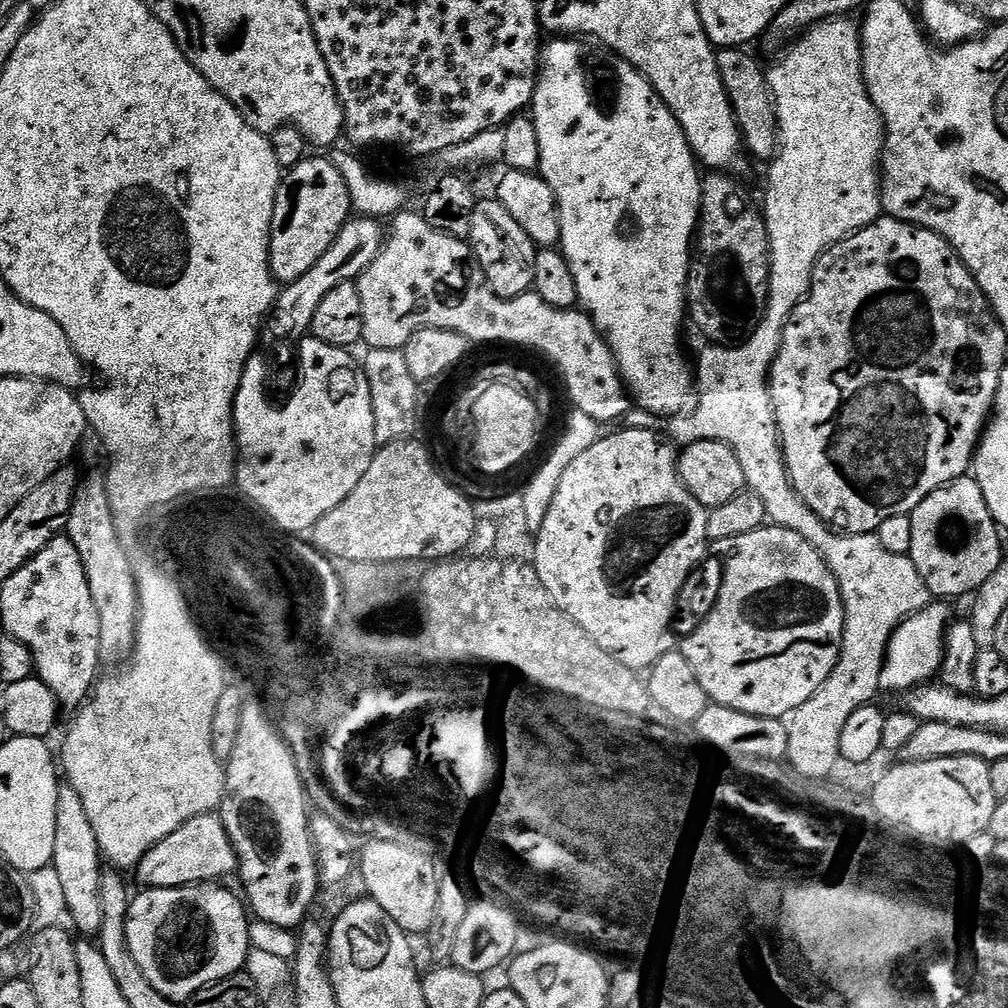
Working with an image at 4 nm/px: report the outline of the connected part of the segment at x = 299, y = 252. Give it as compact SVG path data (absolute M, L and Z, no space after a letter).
M320 156L313 160L305 158L287 169L274 202L268 251L268 268L272 277L284 286L302 278L302 274L306 274L306 270L310 270L310 266L330 250L334 238L338 238L353 212L346 178L342 178L338 166L334 166L331 159L324 157L323 160Z

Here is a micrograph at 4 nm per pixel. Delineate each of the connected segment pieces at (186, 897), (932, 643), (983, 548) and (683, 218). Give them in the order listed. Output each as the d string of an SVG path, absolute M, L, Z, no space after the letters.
M219 883L187 884L185 888L150 888L141 891L141 896L133 895L128 905L126 938L138 970L146 974L146 982L158 990L168 1000L186 1002L202 986L218 982L232 976L247 965L250 945L248 945L248 920L250 912L245 901L228 888L220 888Z
M929 602L922 611L908 616L896 627L888 643L888 653L884 655L884 669L880 675L880 687L885 693L911 693L927 685L935 677L932 675L941 671L946 629L954 620L951 610L944 604L947 603Z
M965 474L958 480L952 480L946 487L934 490L934 494L930 494L921 504L910 513L912 518L912 534L910 537L910 555L914 566L918 570L918 574L922 574L922 582L926 582L929 593L936 598L948 598L944 596L968 596L979 593L982 582L986 582L986 578L990 578L990 574L994 574L994 570L998 570L1000 564L1005 563L1006 556L1000 549L1001 529L996 523L996 519L990 514L990 506L986 506L986 498L982 494L982 486L978 486L978 482L971 475Z
M552 38L552 41L545 43L542 48L542 67L538 73L538 79L536 81L536 92L532 96L532 103L530 105L530 115L534 126L536 127L536 133L538 134L538 150L540 151L540 167L538 169L539 175L544 177L544 180L550 186L550 190L554 190L554 198L556 199L556 205L560 211L560 243L559 247L562 249L566 262L570 262L570 270L574 270L574 283L578 285L578 304L583 311L588 313L589 318L594 322L594 326L602 334L602 338L610 346L610 350L614 354L616 364L620 368L620 374L624 378L624 383L631 395L645 408L648 412L657 412L658 415L664 416L663 418L672 418L677 414L683 413L685 409L689 407L690 401L694 396L694 372L690 367L690 360L684 357L684 352L680 349L680 331L684 328L684 320L686 324L686 289L688 286L688 265L690 263L690 257L694 252L694 237L698 232L698 221L700 218L700 190L702 187L701 173L696 173L698 169L697 161L694 159L694 153L692 147L688 144L686 134L682 130L682 126L676 120L676 115L666 106L666 102L662 102L662 98L656 91L652 89L652 84L644 77L641 72L637 72L632 67L630 62L622 61L620 64L620 80L624 80L624 88L630 93L630 101L632 100L632 116L628 114L622 114L620 116L612 116L612 120L604 120L604 116L600 116L600 112L596 112L596 108L592 108L592 104L588 104L588 92L584 92L584 80L580 80L580 56L576 56L576 48L572 48L572 38Z

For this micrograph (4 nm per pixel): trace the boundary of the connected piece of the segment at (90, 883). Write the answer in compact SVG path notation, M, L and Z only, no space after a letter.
M67 782L61 783L58 790L58 814L56 815L56 825L54 826L54 854L52 855L51 866L58 872L59 881L63 885L63 893L66 896L67 919L72 919L71 927L77 933L81 932L81 937L99 937L102 930L102 894L100 893L100 873L102 871L102 853L98 846L98 838L94 838L94 826L90 826L90 818L86 818L86 810L82 806L82 798L78 798L78 790Z

